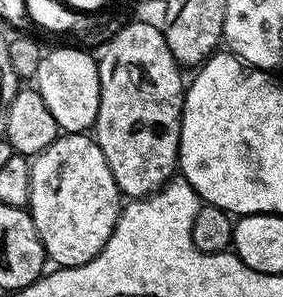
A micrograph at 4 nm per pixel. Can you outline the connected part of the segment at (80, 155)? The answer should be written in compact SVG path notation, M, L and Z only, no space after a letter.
M80 132L58 135L47 150L31 160L31 198L27 209L35 222L35 230L45 247L45 255L57 268L78 268L91 262L107 246L121 216L123 195L112 177L103 150L94 137Z

